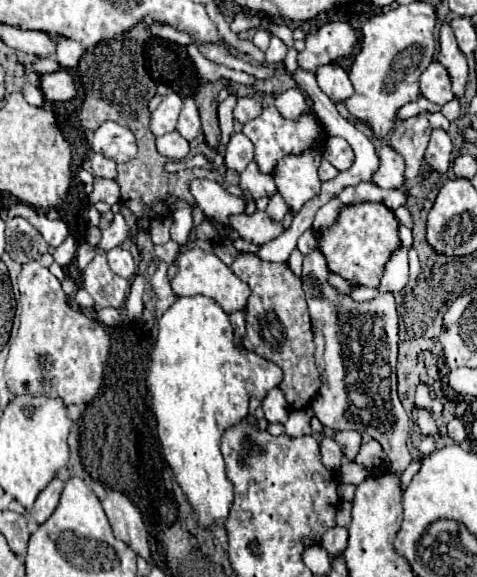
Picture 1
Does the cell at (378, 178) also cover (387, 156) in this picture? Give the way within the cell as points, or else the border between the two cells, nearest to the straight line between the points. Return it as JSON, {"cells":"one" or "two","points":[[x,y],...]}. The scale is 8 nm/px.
{"cells":"one","points":[[389,172]]}

